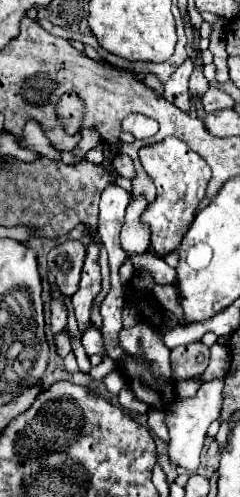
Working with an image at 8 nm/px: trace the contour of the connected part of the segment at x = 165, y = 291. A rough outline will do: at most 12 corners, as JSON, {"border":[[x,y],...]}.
{"border":[[158,285],[151,295],[172,312],[181,325],[184,314],[174,285]]}

